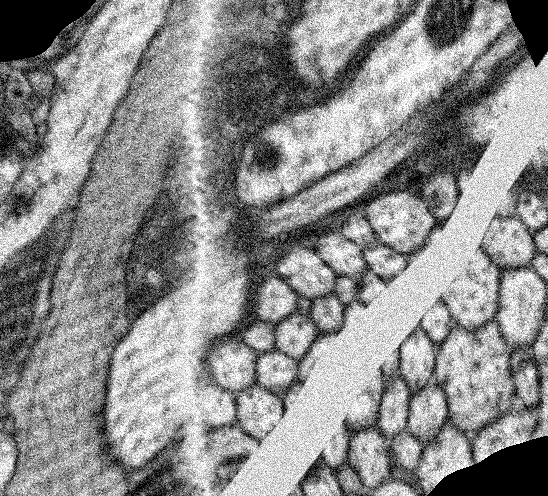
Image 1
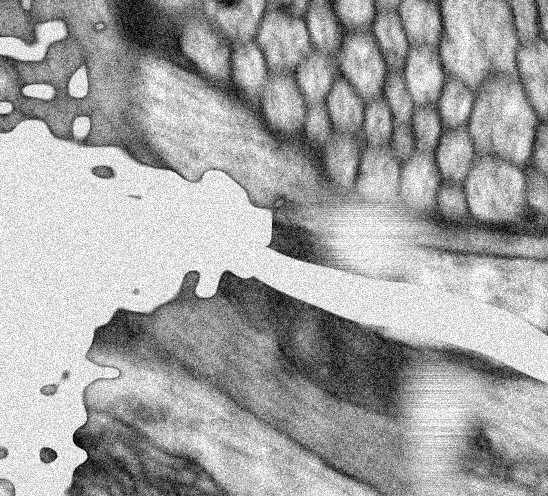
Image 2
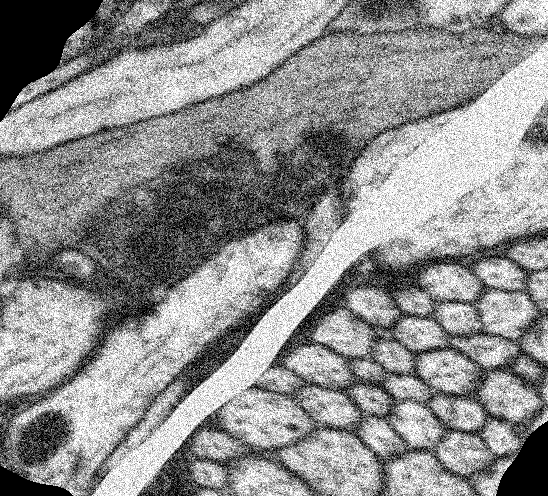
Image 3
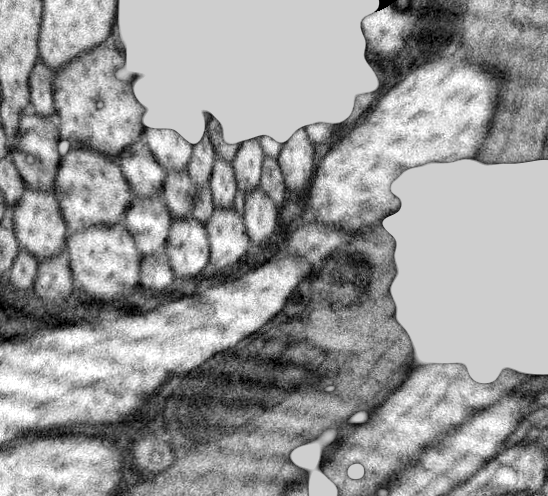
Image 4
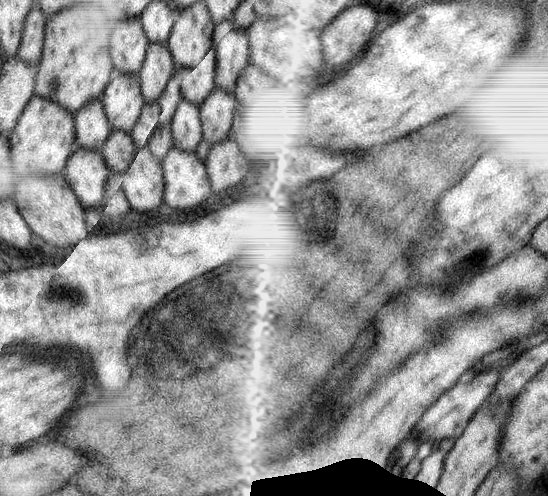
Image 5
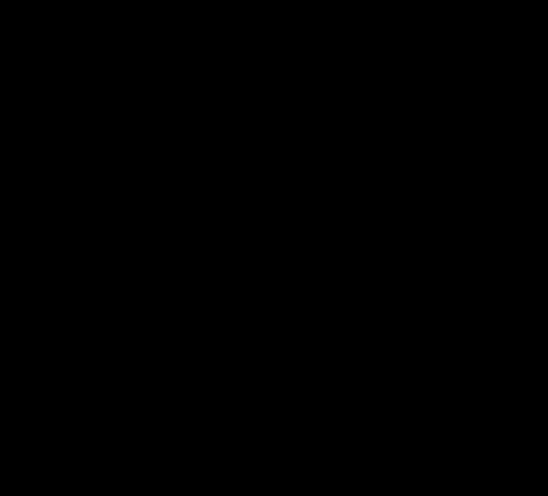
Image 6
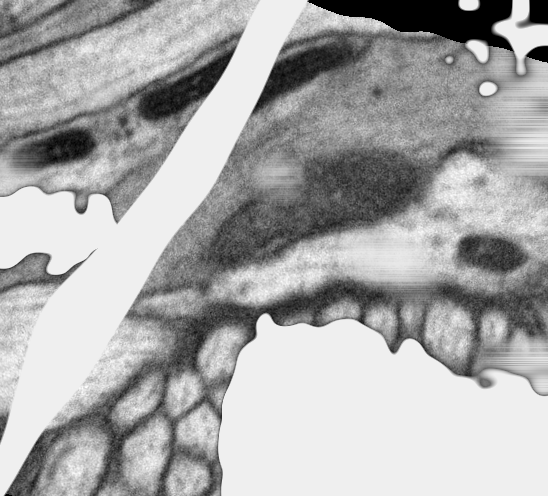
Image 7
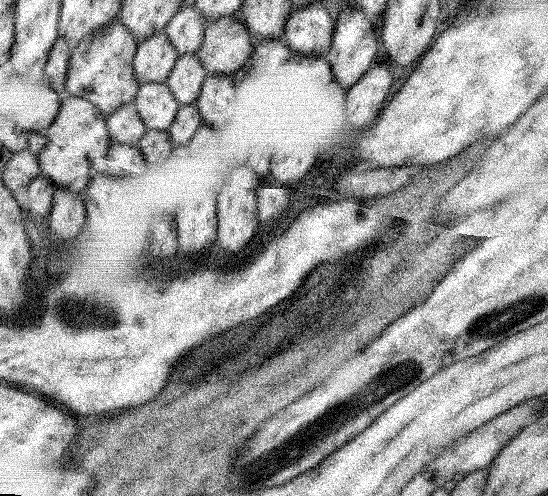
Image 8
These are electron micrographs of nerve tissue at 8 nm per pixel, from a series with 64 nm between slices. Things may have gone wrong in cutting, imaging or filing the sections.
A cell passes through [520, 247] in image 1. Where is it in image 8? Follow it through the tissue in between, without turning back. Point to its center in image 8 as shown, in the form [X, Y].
[62, 159]

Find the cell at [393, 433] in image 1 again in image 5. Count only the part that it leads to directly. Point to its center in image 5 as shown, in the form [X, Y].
[158, 64]

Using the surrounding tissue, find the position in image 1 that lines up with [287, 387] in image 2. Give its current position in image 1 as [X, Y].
[150, 143]

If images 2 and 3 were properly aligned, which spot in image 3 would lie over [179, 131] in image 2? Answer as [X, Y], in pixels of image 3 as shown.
[495, 194]

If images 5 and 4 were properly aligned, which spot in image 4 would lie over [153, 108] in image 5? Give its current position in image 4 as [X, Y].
[205, 146]

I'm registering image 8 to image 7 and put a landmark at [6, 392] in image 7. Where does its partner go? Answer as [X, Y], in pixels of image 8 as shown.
[449, 53]

